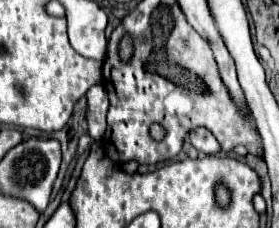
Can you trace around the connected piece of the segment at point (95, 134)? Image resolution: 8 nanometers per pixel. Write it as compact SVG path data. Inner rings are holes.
M102 84L92 86L86 94L88 98L88 132L94 140L102 138L106 130L106 112L108 112L108 94Z

